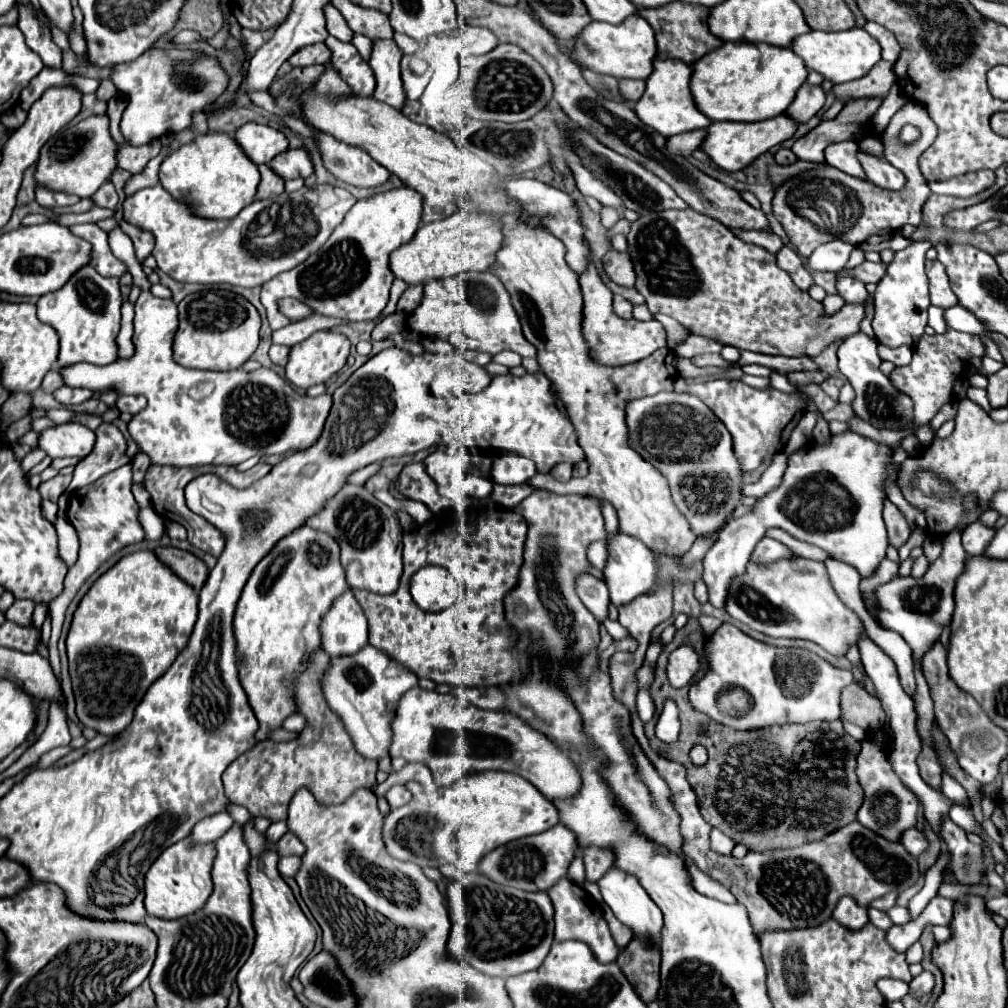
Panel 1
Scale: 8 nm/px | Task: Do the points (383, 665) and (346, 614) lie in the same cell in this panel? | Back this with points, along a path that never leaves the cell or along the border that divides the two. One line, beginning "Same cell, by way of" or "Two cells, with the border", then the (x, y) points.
Two cells, with the border (331, 656), (351, 655), (353, 654), (353, 652), (358, 652), (362, 647), (365, 647), (367, 644), (369, 644)

